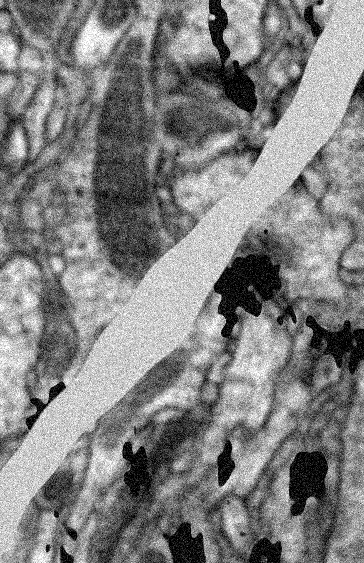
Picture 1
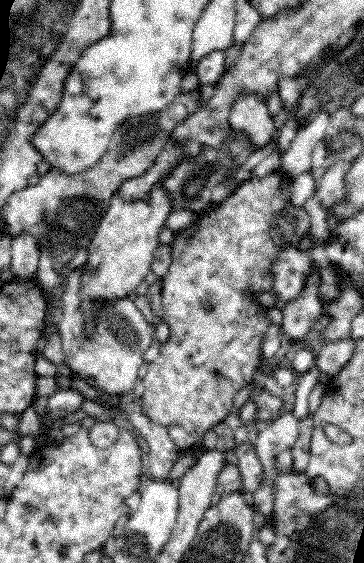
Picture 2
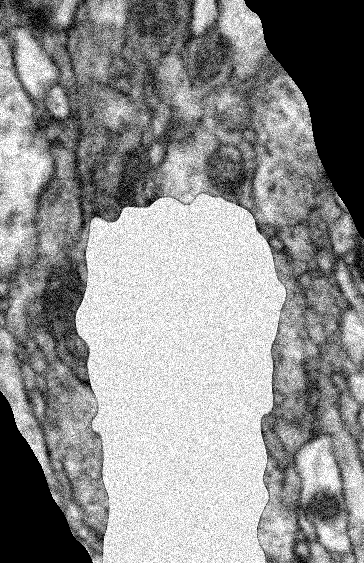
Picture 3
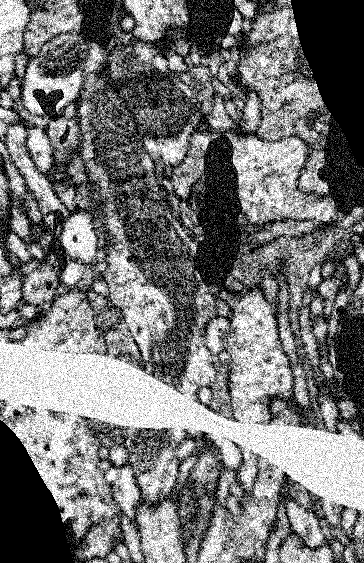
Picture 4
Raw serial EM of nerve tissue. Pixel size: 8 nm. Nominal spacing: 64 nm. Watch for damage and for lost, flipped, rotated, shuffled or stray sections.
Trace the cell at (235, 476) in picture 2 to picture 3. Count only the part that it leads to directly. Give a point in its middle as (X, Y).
(348, 406)

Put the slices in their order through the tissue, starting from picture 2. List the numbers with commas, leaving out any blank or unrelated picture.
2, 3, 1, 4

